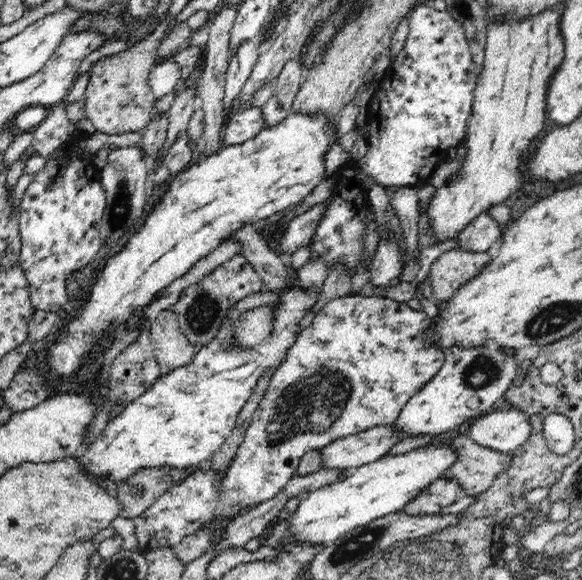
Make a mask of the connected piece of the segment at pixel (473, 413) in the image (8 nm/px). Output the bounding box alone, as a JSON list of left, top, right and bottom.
[394,346,520,438]

